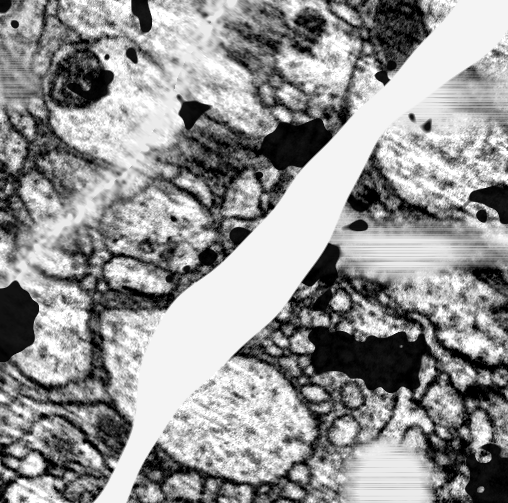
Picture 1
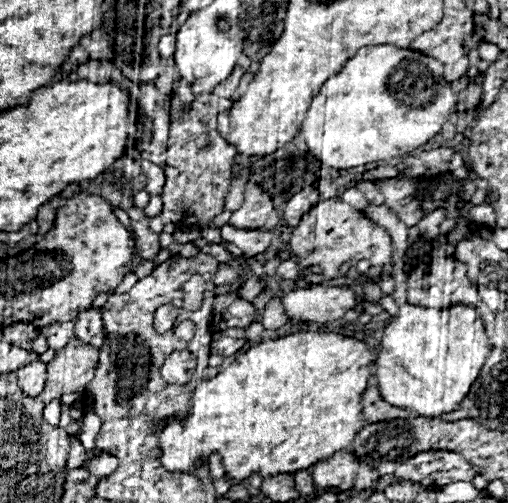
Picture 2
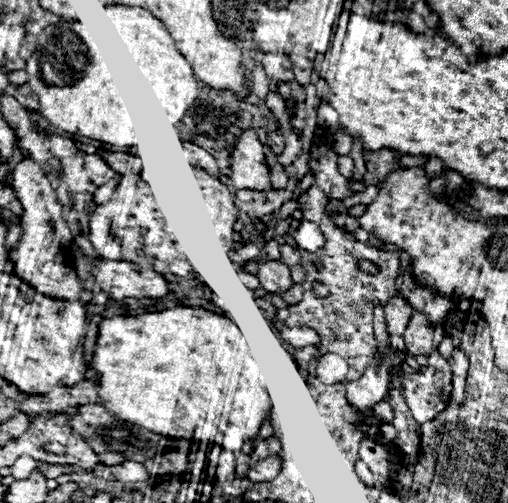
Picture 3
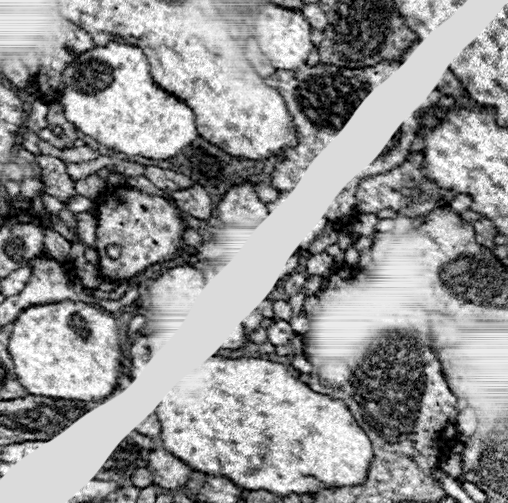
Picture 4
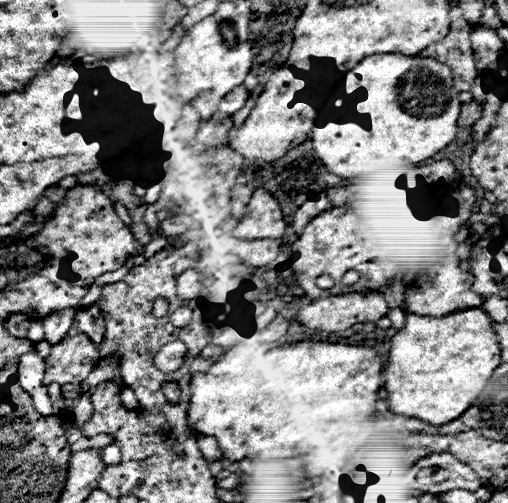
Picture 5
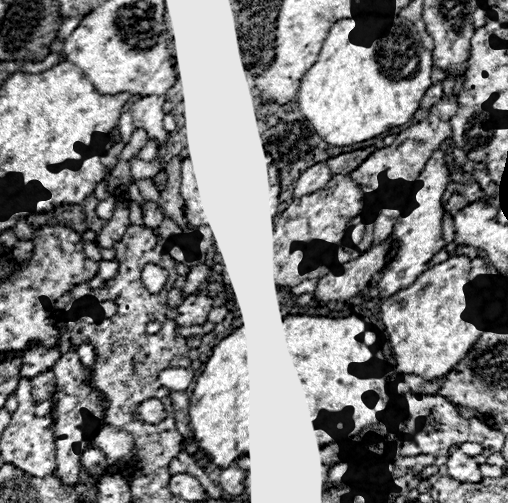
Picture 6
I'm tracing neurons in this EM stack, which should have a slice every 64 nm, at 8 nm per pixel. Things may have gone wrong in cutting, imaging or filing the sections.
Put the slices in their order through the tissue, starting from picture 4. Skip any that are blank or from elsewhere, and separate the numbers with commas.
4, 2, 5, 1, 3, 6

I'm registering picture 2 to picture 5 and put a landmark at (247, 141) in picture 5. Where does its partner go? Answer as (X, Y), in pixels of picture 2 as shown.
(241, 130)

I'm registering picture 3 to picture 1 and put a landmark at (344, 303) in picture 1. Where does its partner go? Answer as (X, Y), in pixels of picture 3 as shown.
(314, 237)

